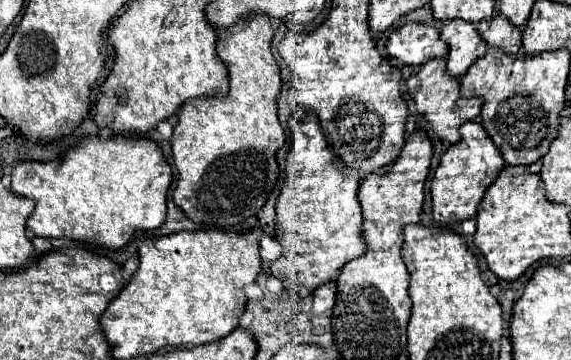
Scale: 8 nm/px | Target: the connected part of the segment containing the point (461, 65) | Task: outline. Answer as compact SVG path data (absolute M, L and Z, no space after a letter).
M450 20L442 26L440 36L450 46L448 72L456 78L462 78L464 72L486 52L486 44L472 22Z

